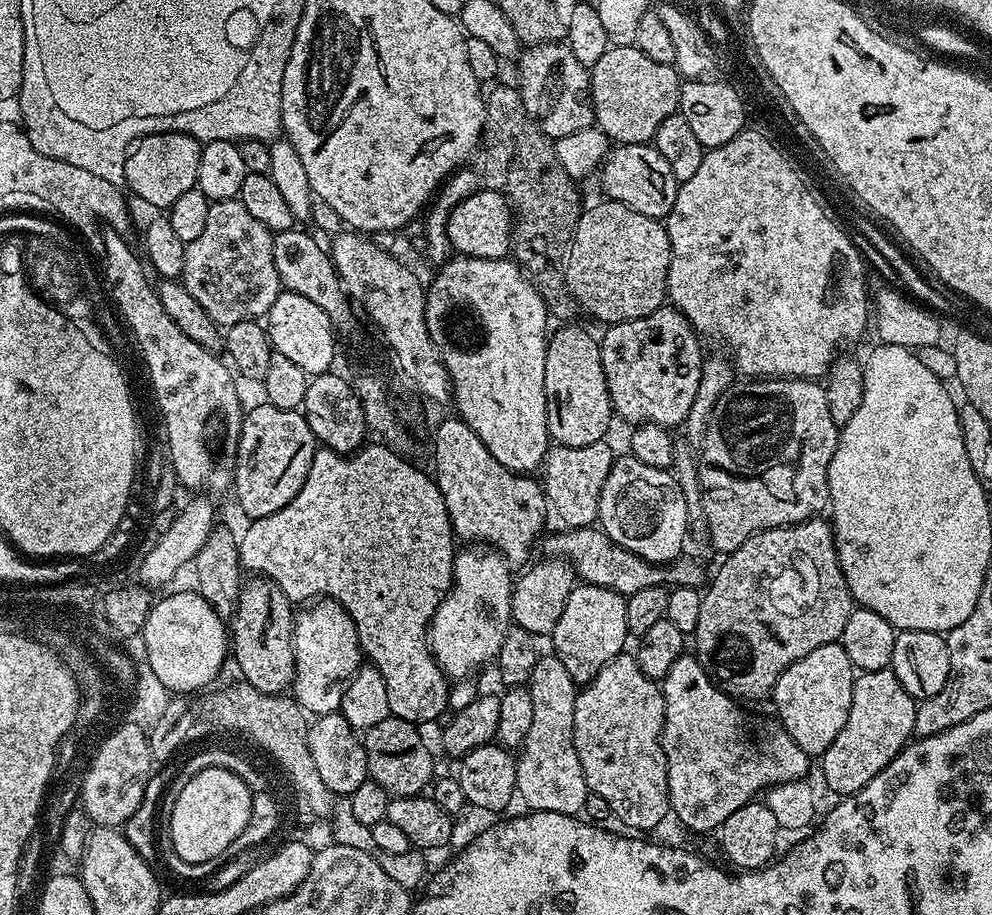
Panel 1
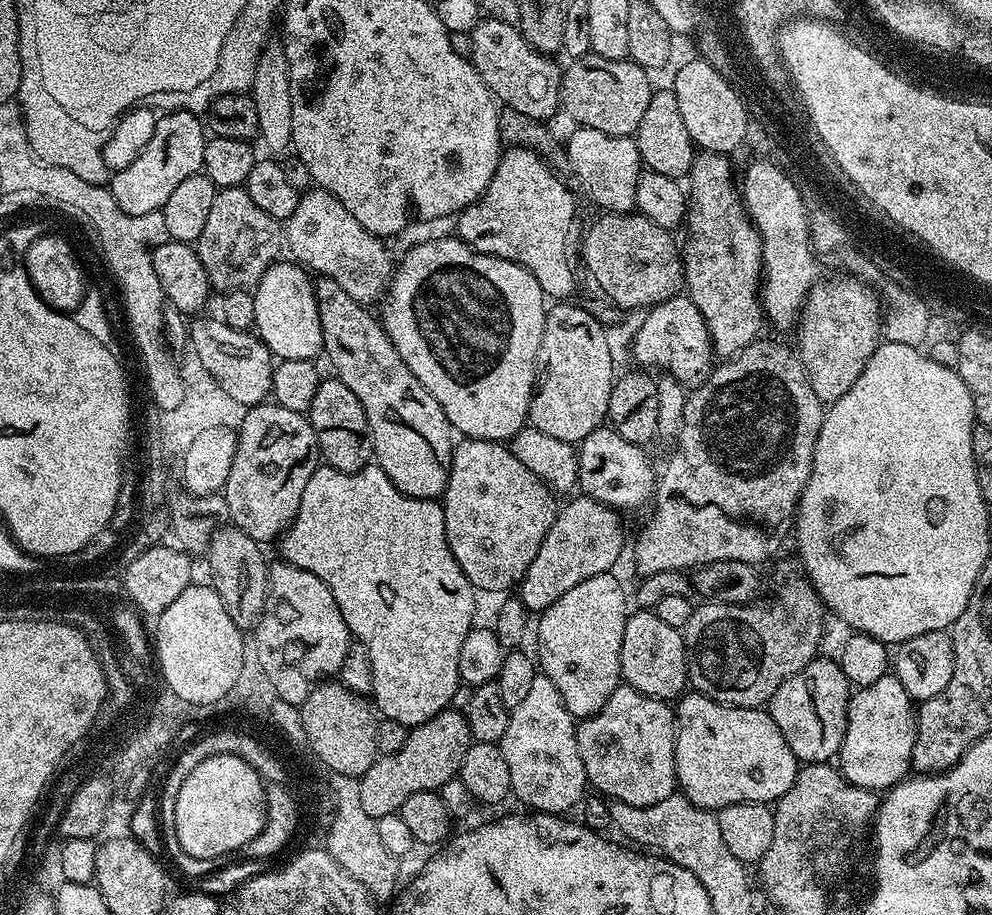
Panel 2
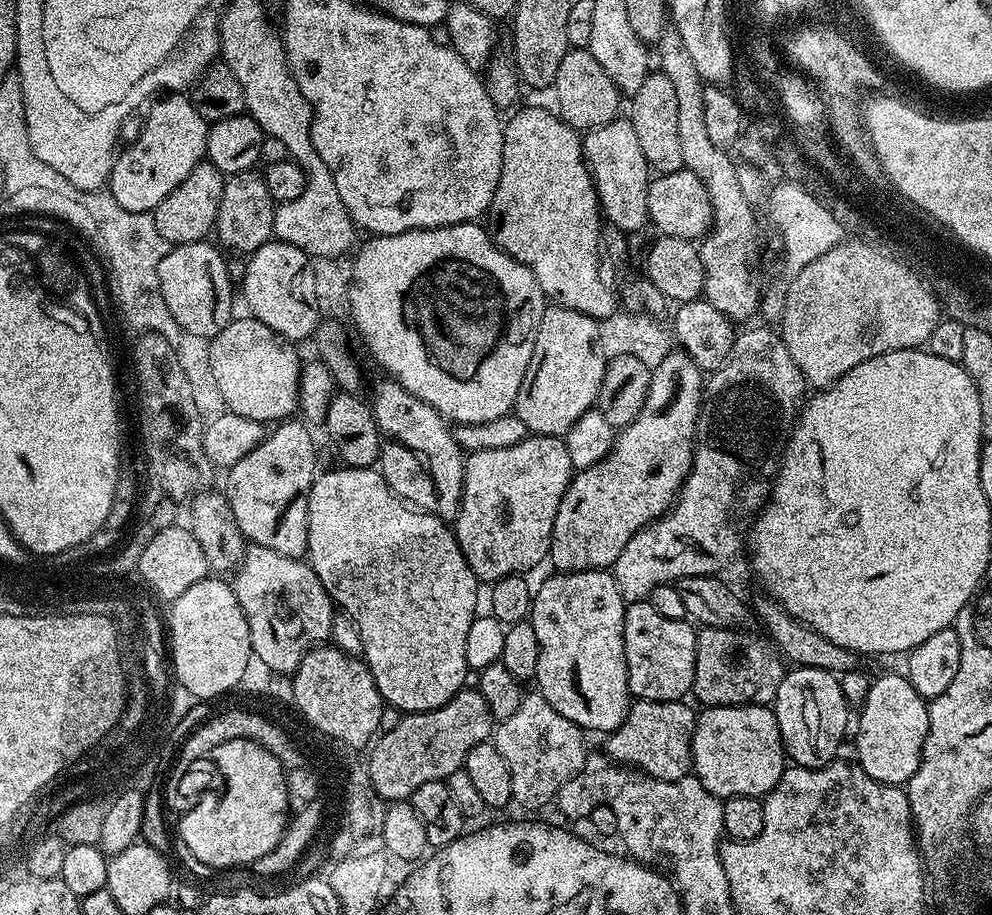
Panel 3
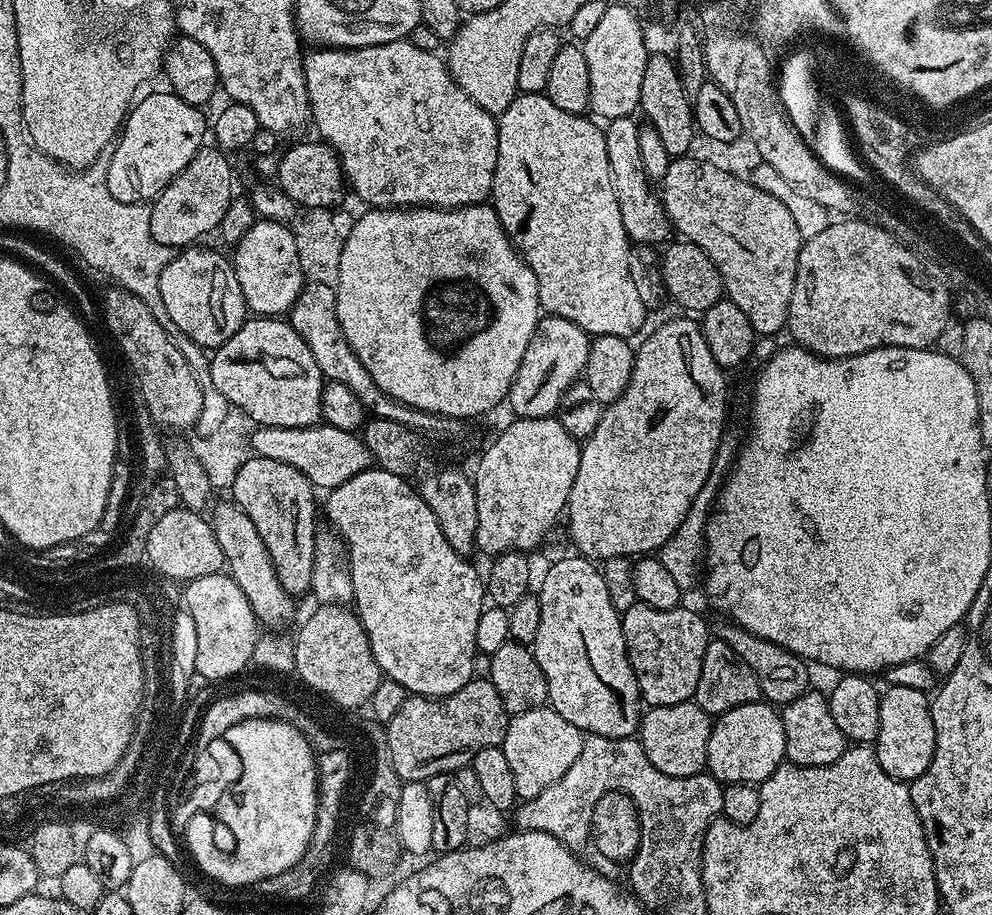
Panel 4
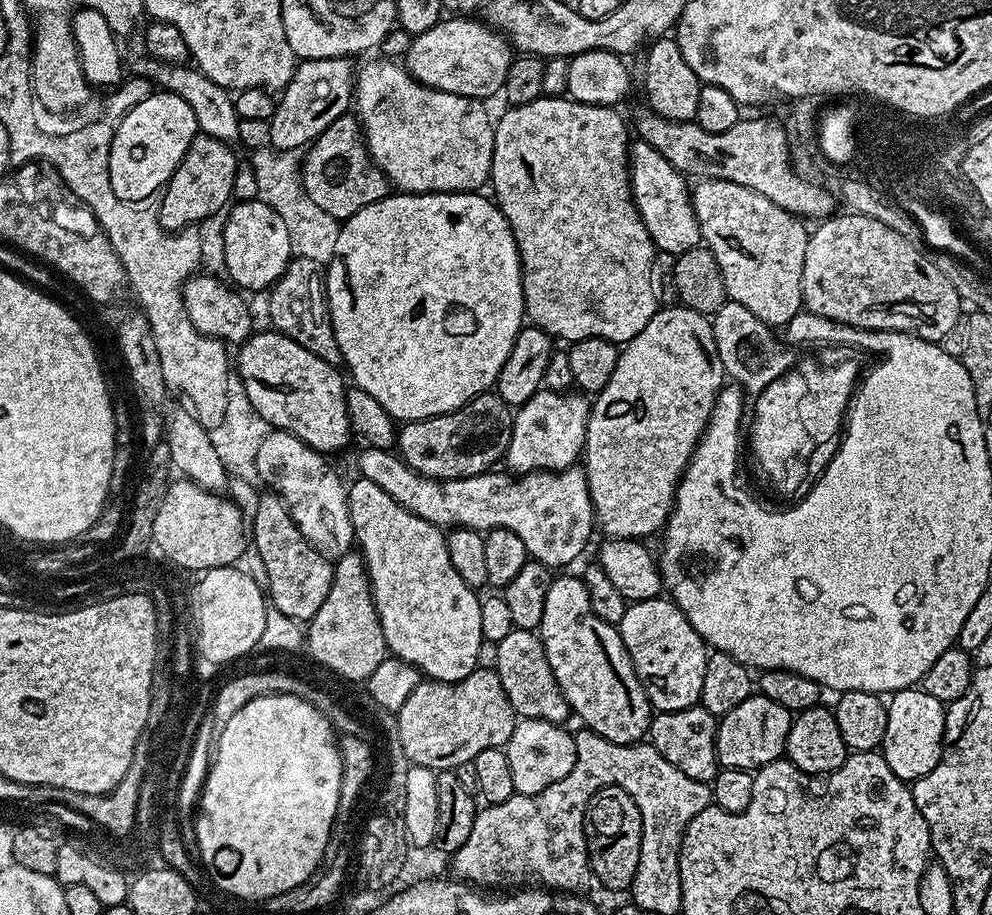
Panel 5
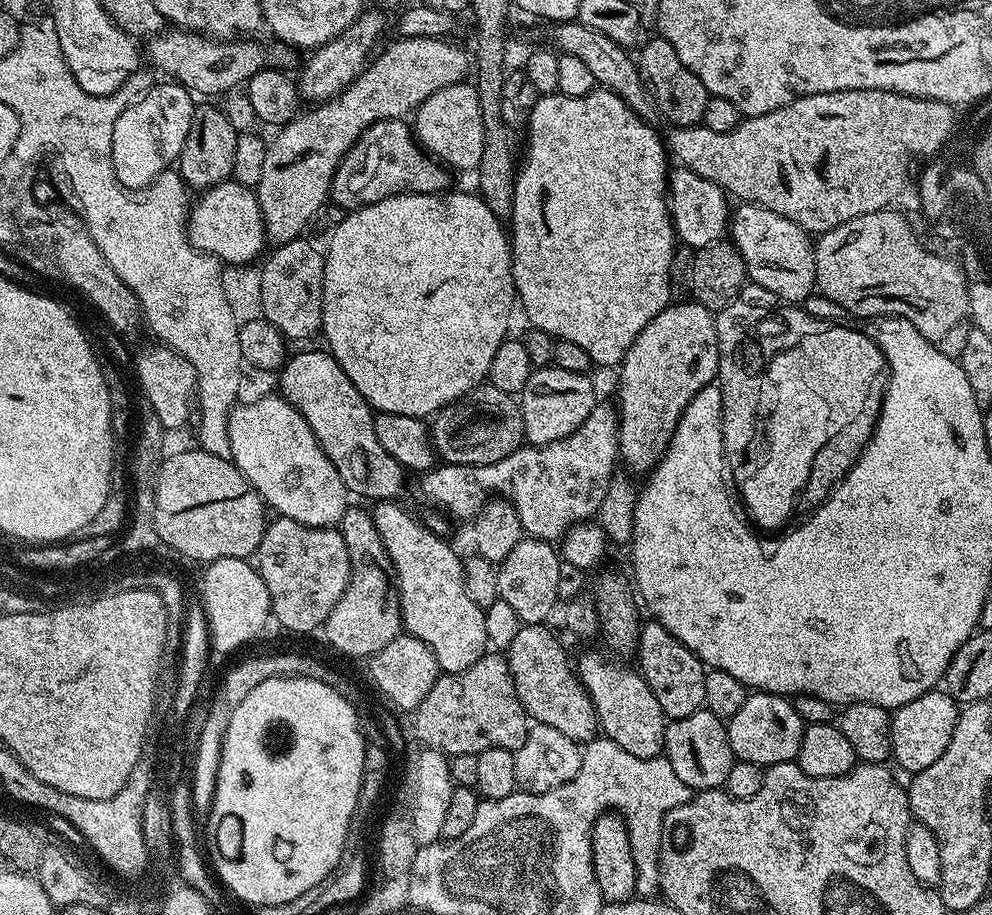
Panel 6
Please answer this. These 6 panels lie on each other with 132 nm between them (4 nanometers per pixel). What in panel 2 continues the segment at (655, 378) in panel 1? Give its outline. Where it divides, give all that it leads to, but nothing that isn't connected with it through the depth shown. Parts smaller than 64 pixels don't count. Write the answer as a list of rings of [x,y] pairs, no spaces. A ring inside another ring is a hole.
[[[677,294],[674,298],[668,299],[664,303],[653,305],[645,316],[647,317],[643,320],[634,338],[632,350],[630,346],[630,352],[633,352],[635,360],[640,363],[637,365],[644,368],[651,368],[650,366],[660,368],[659,370],[672,375],[679,383],[689,389],[696,388],[702,382],[708,380],[708,376],[714,367],[712,341],[700,310],[690,300],[689,296]]]

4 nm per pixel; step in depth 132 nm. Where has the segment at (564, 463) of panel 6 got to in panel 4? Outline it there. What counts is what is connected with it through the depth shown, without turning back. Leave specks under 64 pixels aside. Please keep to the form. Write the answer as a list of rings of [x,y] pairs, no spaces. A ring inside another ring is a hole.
[[[323,422],[313,424],[310,428],[257,427],[253,431],[250,448],[262,458],[274,458],[274,462],[286,462],[286,466],[294,466],[294,470],[301,472],[316,490],[342,486],[342,482],[350,482],[354,474],[362,474],[374,464],[370,450],[357,433],[338,430]]]

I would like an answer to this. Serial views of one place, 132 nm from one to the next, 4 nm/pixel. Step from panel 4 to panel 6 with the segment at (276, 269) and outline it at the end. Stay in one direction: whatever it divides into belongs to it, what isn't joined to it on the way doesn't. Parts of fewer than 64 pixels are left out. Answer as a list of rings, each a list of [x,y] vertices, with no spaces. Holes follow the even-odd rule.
[[[231,178],[199,193],[200,201],[188,213],[187,238],[198,251],[212,255],[225,265],[251,265],[252,259],[265,251],[264,219],[253,189]]]

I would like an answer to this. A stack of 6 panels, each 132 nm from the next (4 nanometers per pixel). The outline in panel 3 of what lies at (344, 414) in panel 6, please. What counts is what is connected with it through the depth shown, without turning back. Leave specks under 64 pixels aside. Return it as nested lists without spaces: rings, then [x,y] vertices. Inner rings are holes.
[[[254,318],[247,319],[232,319],[218,335],[212,337],[208,345],[210,380],[216,383],[216,392],[227,411],[242,414],[242,418],[254,418],[261,422],[283,422],[297,411],[298,378],[302,357],[296,353],[297,345],[293,341],[284,339],[274,330],[270,330],[270,326]]]

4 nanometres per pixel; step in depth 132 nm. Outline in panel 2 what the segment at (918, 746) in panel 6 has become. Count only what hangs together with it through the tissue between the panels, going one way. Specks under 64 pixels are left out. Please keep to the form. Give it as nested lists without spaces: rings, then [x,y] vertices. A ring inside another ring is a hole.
[[[895,674],[878,678],[878,682],[870,682],[865,688],[856,688],[848,697],[846,734],[838,753],[842,775],[854,786],[873,790],[887,790],[899,784],[912,768],[916,714],[914,702]]]

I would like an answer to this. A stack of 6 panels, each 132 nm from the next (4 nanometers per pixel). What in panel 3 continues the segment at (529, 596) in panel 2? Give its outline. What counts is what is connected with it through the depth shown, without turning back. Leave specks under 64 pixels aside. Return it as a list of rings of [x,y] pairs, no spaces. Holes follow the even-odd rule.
[[[672,350],[664,358],[660,365],[652,368],[652,381],[650,390],[646,394],[646,402],[642,410],[638,410],[638,418],[630,422],[630,426],[619,429],[618,435],[612,449],[598,462],[589,468],[581,468],[573,475],[572,481],[568,484],[566,494],[562,494],[562,502],[558,506],[558,514],[554,518],[554,530],[552,531],[552,551],[550,553],[550,564],[556,572],[595,572],[597,570],[611,569],[613,562],[622,554],[626,547],[626,542],[634,538],[634,534],[641,532],[648,524],[654,524],[669,508],[676,502],[680,495],[680,487],[684,485],[684,480],[688,477],[688,471],[692,469],[692,451],[696,448],[696,423],[700,417],[700,405],[704,402],[704,389],[706,387],[706,376],[701,368],[695,364],[694,358],[687,355],[683,350]]]

